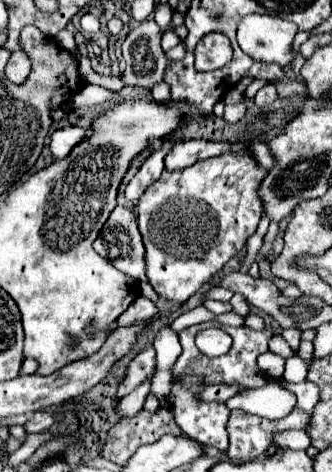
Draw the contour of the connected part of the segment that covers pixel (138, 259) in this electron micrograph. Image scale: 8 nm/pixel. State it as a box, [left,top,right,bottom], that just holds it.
[94,206,144,282]

